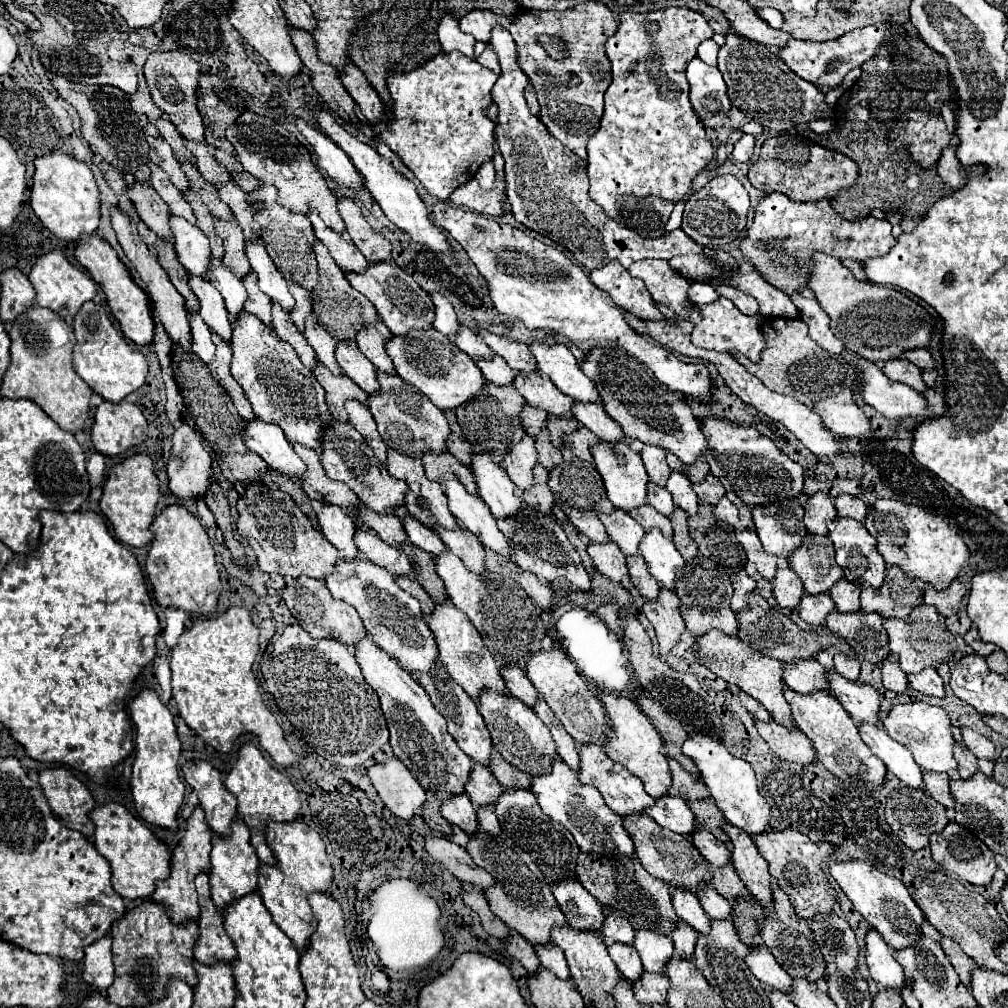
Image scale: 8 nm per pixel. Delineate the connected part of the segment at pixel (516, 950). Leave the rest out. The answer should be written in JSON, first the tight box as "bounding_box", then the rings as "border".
{"bounding_box":[506,932,540,974],"border":[[[512,932],[510,938],[506,940],[506,950],[510,956],[514,956],[516,960],[522,962],[522,966],[528,970],[528,974],[534,974],[540,968],[540,960],[538,960],[534,946],[526,938],[522,938],[522,934]]]}

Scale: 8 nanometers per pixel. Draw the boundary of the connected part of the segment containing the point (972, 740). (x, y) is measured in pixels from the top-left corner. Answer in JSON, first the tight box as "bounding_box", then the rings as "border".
{"bounding_box":[962,728,994,760],"border":[[[962,728],[962,738],[964,744],[968,746],[968,750],[976,756],[976,758],[986,758],[986,760],[994,760],[994,744],[984,738],[982,734],[970,730],[970,728]]]}

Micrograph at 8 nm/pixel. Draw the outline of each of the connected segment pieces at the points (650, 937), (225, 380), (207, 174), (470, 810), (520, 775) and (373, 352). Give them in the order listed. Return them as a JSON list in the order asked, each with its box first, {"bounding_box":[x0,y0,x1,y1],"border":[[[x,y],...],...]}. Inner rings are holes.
[{"bounding_box":[634,930,674,974],"border":[[[646,930],[636,932],[634,948],[638,950],[638,954],[642,958],[642,964],[644,964],[646,972],[664,974],[666,964],[674,956],[672,938],[662,936],[662,934],[654,934],[654,932],[646,932]]]},{"bounding_box":[210,334,256,422],"border":[[[212,334],[212,340],[216,344],[216,360],[210,364],[210,372],[220,382],[220,386],[228,392],[228,396],[232,398],[232,404],[238,408],[240,416],[250,422],[256,416],[254,416],[254,412],[250,408],[250,402],[246,400],[246,396],[242,392],[242,386],[230,374],[230,356],[232,356],[230,346],[222,338],[218,338],[216,334]]]},{"bounding_box":[184,140,232,186],"border":[[[186,140],[184,142],[186,148],[196,156],[196,168],[200,170],[200,174],[214,186],[222,186],[222,184],[228,184],[232,178],[230,174],[226,172],[224,166],[220,166],[212,154],[212,148],[208,144],[200,144],[200,142],[192,142],[192,140]]]},{"bounding_box":[440,794,478,836],"border":[[[466,794],[450,798],[450,800],[440,808],[440,812],[442,812],[442,816],[444,816],[450,824],[462,828],[468,836],[472,836],[472,834],[478,830],[476,810],[474,810],[474,806],[472,806],[472,802],[470,802],[470,798],[468,798]]]},{"bounding_box":[490,748,530,790],"border":[[[494,748],[494,758],[490,764],[492,774],[500,780],[500,784],[504,788],[522,788],[522,790],[530,790],[530,776],[518,768],[514,768],[496,748]]]},{"bounding_box":[356,320,396,374],"border":[[[378,320],[372,328],[360,330],[356,336],[358,348],[360,352],[376,366],[378,372],[386,372],[386,374],[396,374],[394,372],[394,364],[390,360],[390,356],[386,356],[386,340],[392,338],[392,332],[386,328],[386,324],[382,320]]]}]

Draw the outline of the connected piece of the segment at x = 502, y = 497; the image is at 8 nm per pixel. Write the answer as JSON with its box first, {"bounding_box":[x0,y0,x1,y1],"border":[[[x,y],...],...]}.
{"bounding_box":[472,454,524,518],"border":[[[488,454],[474,456],[472,472],[482,500],[490,506],[490,512],[496,518],[510,518],[522,510],[524,500],[516,494],[516,486],[508,480],[506,470],[494,464]]]}

